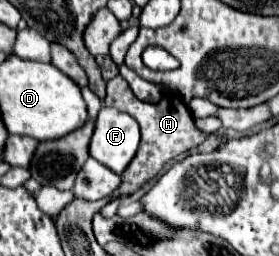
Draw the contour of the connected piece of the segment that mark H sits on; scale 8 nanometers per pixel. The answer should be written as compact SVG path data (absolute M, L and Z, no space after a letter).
M117 75L117 77L113 77L107 83L105 105L107 107L115 107L115 109L119 109L123 113L129 113L139 123L139 127L141 127L141 145L139 145L139 151L137 151L135 159L131 161L131 165L125 169L125 175L121 175L123 185L117 189L117 193L113 193L113 197L115 195L135 193L141 185L145 185L149 179L153 179L163 169L163 165L169 159L189 151L191 147L199 145L207 137L207 133L195 129L193 115L189 115L189 109L179 99L179 95L173 93L173 91L165 91L163 99L159 103L145 103L145 101L137 99L133 95L131 87L127 85L127 81L121 75Z

